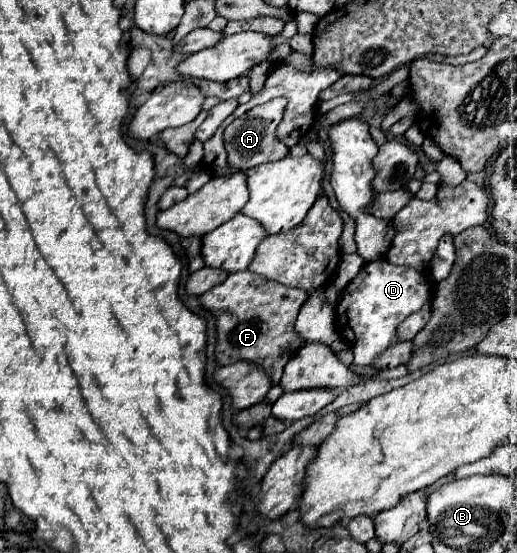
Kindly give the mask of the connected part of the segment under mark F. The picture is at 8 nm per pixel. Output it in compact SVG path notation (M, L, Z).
M250 271L228 275L224 283L200 297L200 307L216 317L216 363L230 365L250 361L278 385L288 359L300 349L300 337L294 333L298 309L306 301L306 291L268 281Z

